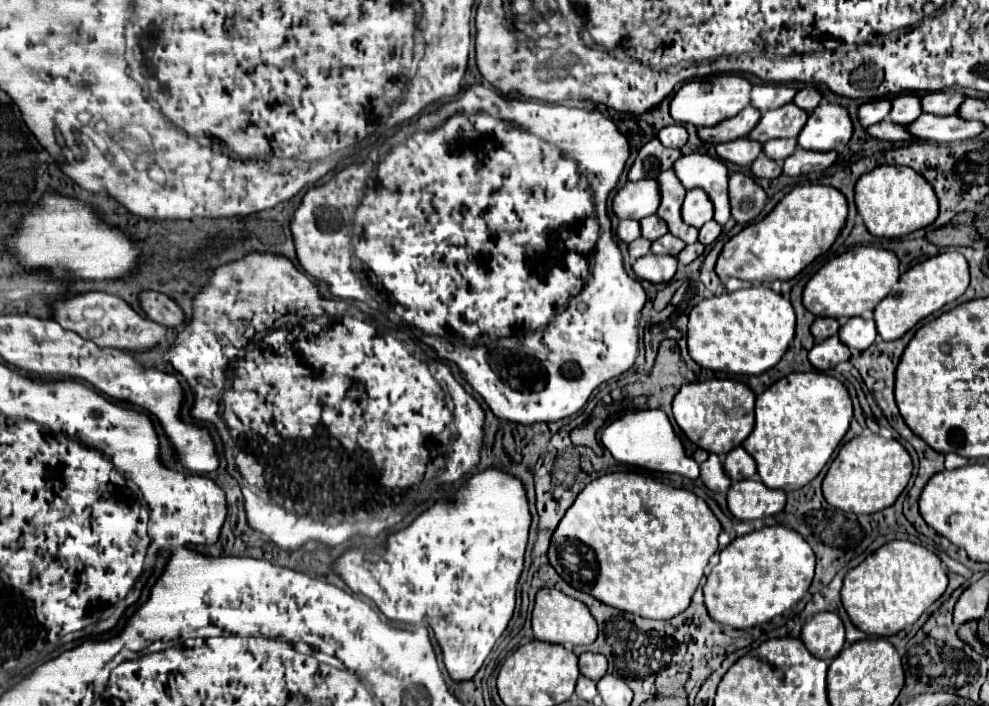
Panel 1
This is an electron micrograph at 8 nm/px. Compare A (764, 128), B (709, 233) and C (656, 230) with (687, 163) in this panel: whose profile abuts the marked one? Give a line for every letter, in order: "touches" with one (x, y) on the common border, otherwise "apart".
A: apart
B: touches (717, 222)
C: apart

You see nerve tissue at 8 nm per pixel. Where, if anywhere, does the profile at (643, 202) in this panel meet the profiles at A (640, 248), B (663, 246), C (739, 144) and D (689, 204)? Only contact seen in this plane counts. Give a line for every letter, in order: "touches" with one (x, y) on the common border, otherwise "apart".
A: apart
B: apart
C: apart
D: apart

